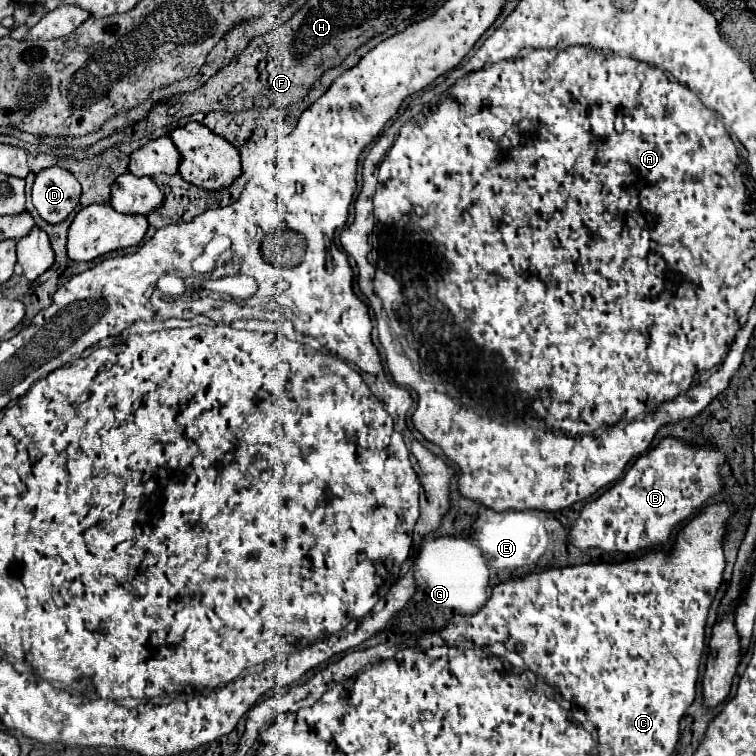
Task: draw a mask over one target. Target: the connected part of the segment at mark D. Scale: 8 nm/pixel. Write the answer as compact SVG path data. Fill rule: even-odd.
M60 167L44 169L32 185L32 205L50 225L62 223L78 205L78 199L80 183Z

